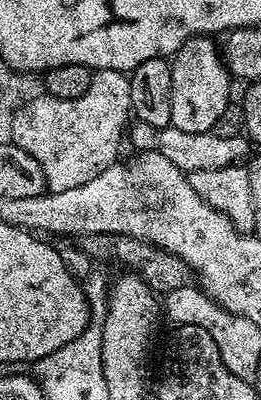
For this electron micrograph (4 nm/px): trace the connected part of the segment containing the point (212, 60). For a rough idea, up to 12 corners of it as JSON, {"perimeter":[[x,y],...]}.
{"perimeter":[[218,43],[175,51],[173,127],[210,132],[232,103]]}

